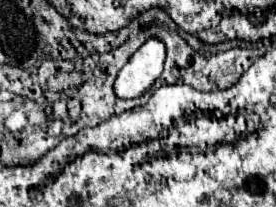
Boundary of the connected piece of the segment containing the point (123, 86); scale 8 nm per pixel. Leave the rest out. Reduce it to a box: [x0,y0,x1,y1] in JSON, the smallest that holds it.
[115,37,165,99]

